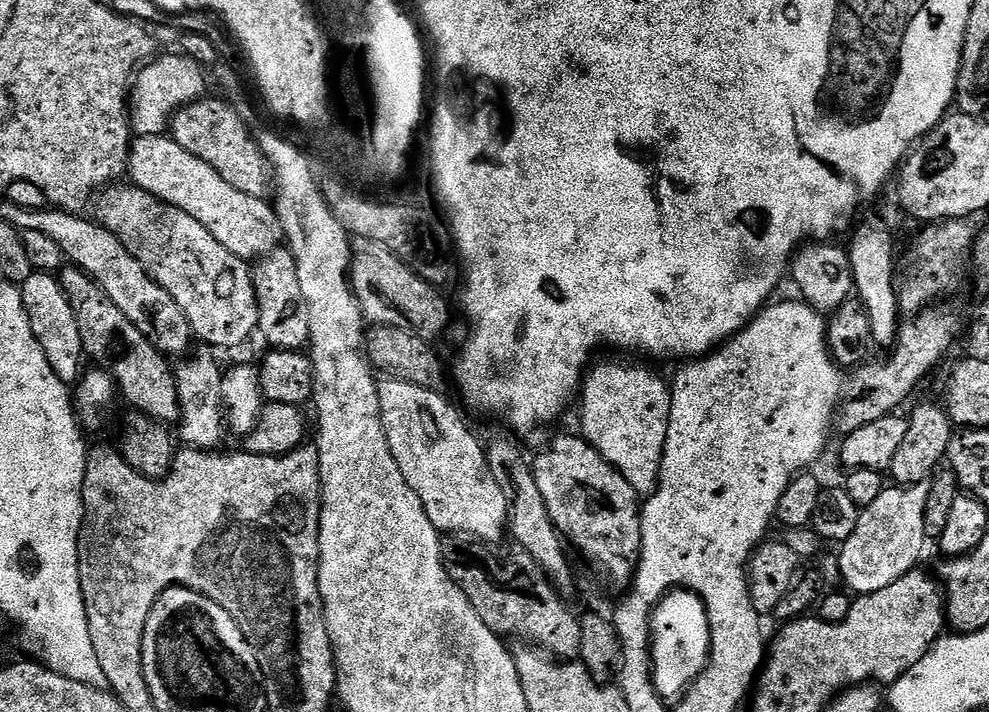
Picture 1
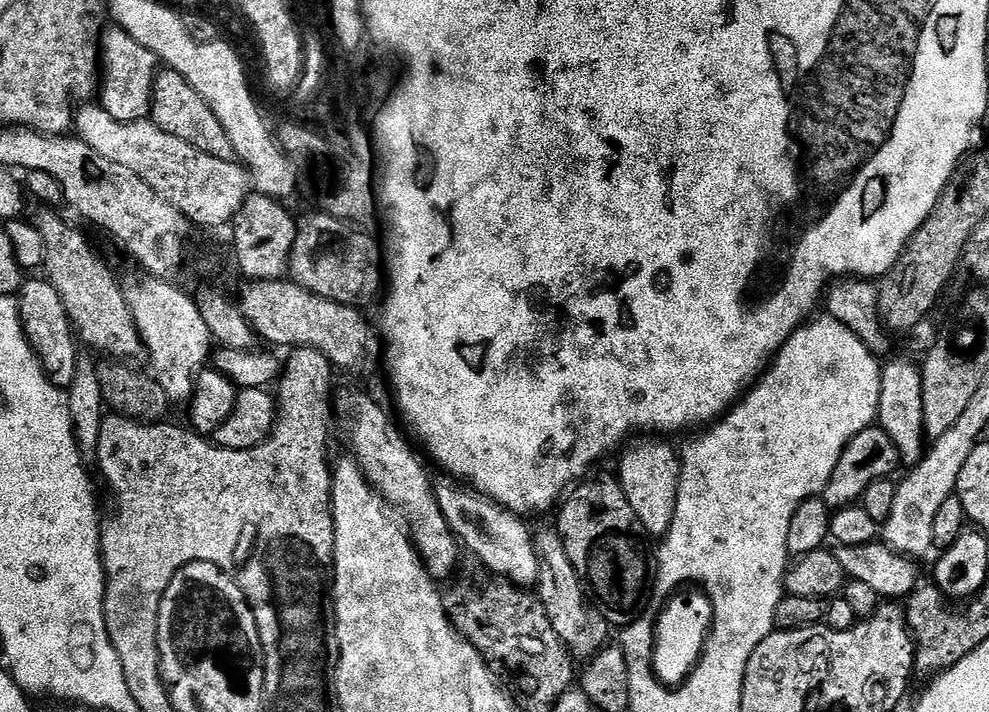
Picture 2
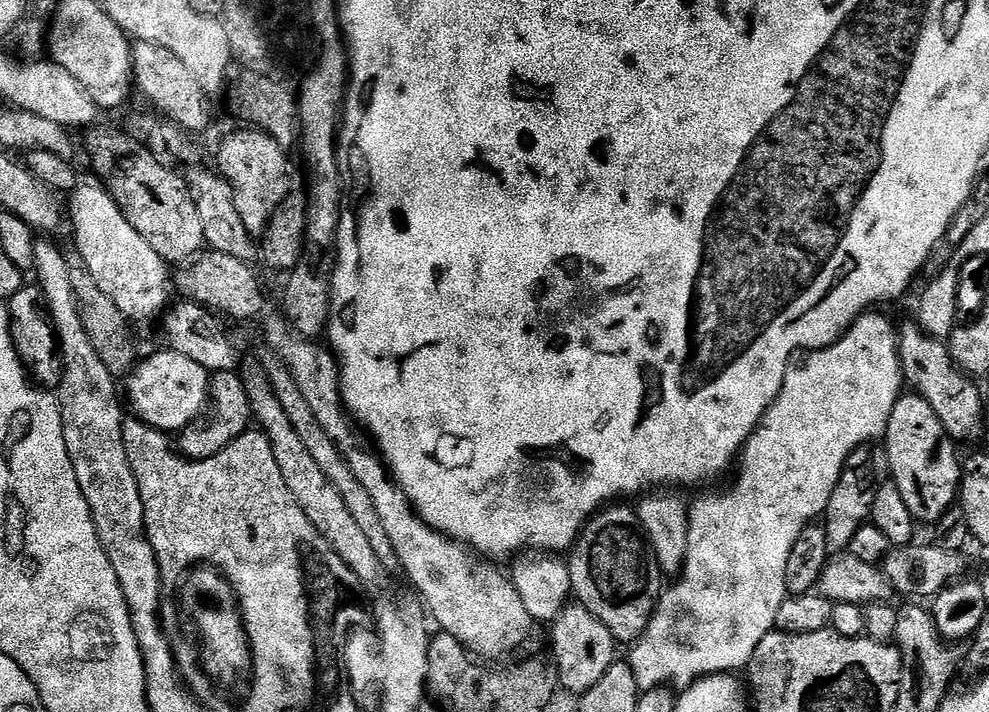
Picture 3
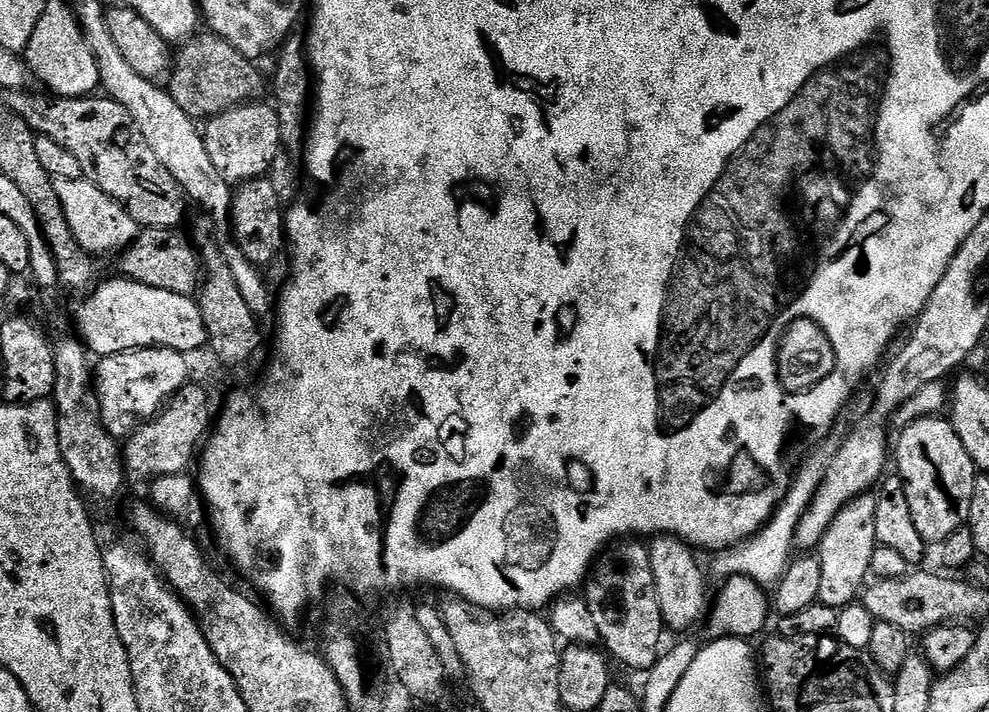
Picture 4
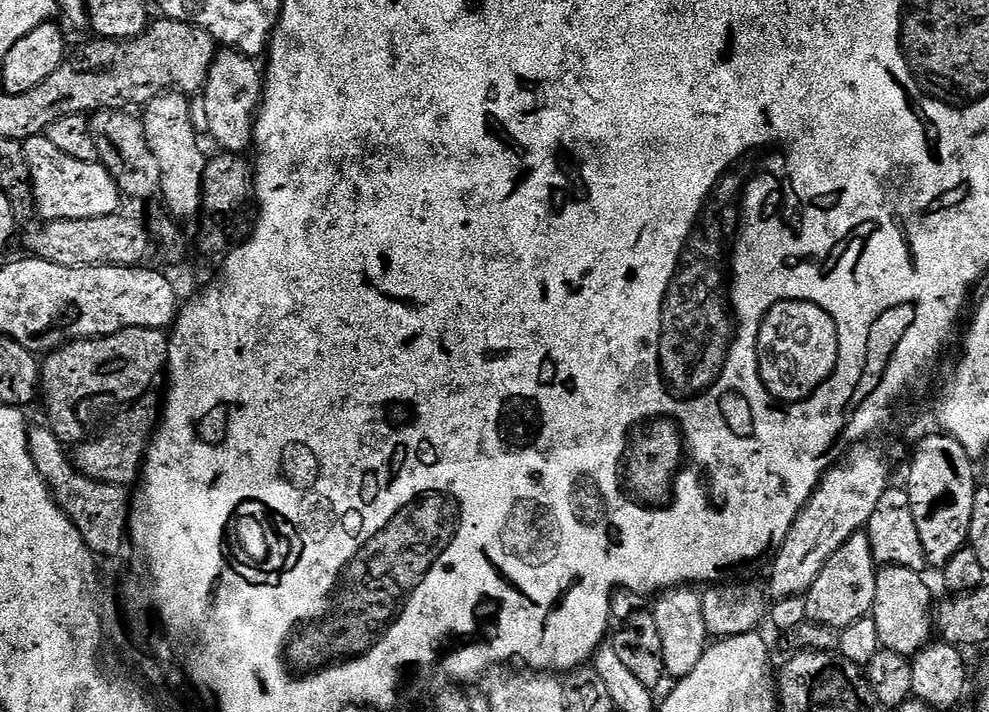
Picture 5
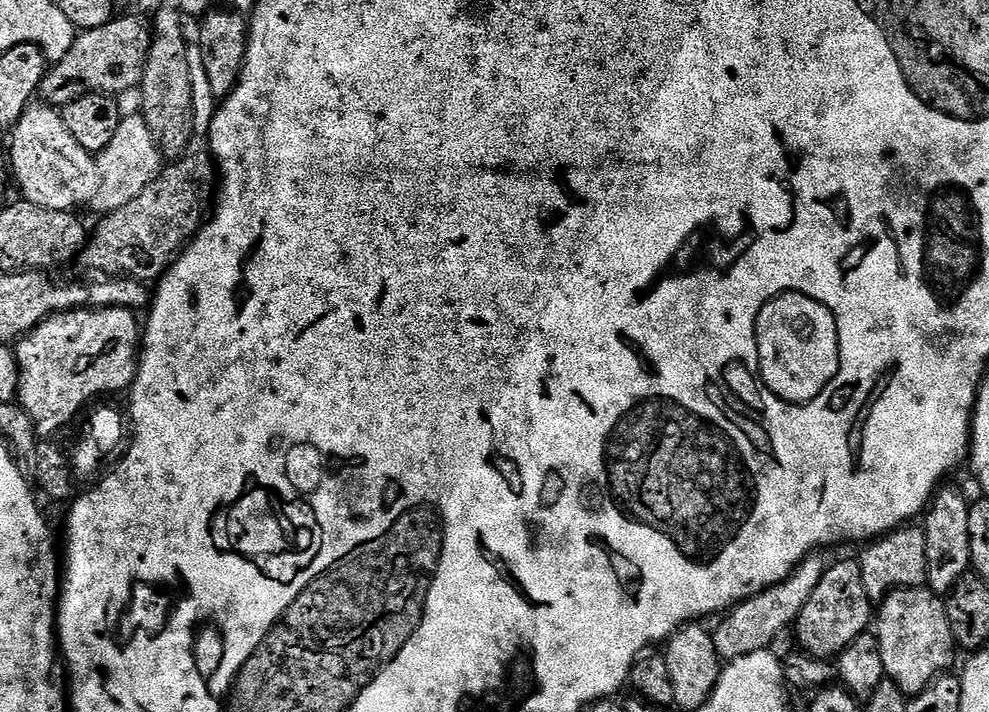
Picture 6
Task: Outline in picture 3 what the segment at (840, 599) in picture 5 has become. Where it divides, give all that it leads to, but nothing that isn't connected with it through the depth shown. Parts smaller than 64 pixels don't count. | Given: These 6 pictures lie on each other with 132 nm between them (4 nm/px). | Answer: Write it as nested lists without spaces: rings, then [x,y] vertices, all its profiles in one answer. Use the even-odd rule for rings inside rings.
[[[883,443],[859,444],[850,454],[850,458],[846,458],[846,466],[838,478],[838,486],[834,486],[834,494],[830,494],[830,502],[822,517],[829,549],[844,550],[851,545],[854,534],[858,534],[862,525],[869,523],[874,510],[874,498],[878,498],[878,490],[889,483],[889,480],[888,451]]]

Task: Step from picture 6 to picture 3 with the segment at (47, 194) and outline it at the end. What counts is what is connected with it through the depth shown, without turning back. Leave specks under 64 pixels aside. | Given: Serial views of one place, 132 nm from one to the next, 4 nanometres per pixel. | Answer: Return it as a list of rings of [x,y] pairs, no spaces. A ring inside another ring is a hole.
[[[96,182],[91,183],[81,183],[71,193],[72,201],[66,204],[71,227],[72,224],[76,227],[76,248],[84,259],[81,260],[83,268],[129,321],[152,320],[156,315],[159,317],[170,304],[169,265],[161,256],[154,254],[150,242],[146,242],[146,238],[142,238],[142,234],[138,234],[130,222],[126,222],[122,210],[107,188]]]

